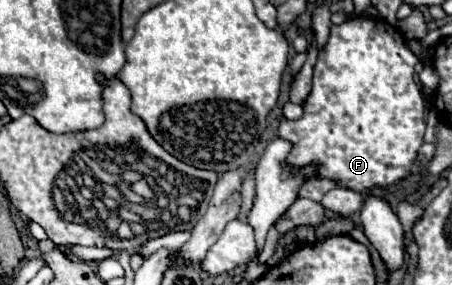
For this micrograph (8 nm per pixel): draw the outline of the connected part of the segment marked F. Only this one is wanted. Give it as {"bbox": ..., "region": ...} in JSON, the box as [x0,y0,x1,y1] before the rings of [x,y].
{"bbox":[279,16,427,194],"region":[[[353,16],[339,26],[333,24],[329,40],[321,48],[317,64],[313,68],[313,88],[311,88],[311,94],[307,96],[307,100],[303,102],[303,116],[299,120],[281,120],[281,124],[279,124],[279,138],[289,140],[293,144],[293,148],[287,156],[287,164],[293,168],[303,168],[303,166],[309,166],[315,162],[317,178],[329,178],[337,186],[349,188],[349,190],[359,192],[359,194],[369,194],[373,188],[385,188],[385,186],[393,186],[393,184],[405,180],[411,174],[409,170],[417,158],[419,148],[423,146],[423,134],[427,128],[427,124],[425,124],[425,100],[423,100],[421,88],[415,82],[415,64],[417,64],[417,56],[411,54],[411,50],[405,46],[401,36],[387,24],[381,24],[381,22],[365,18],[365,16]]]}

